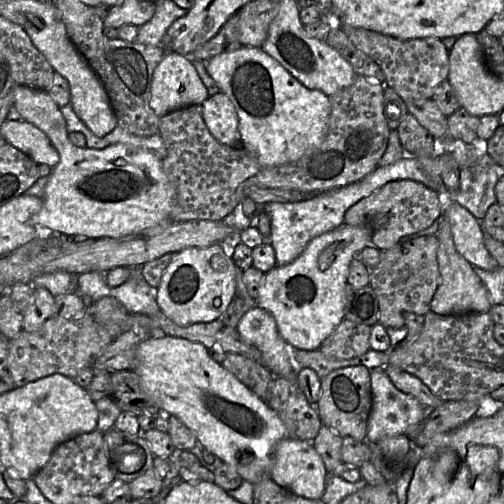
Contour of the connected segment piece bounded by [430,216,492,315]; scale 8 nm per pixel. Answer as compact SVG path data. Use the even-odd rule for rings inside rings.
M441 216L439 220L440 225L437 231L437 238L439 240L437 260L440 282L431 301L430 311L440 315L490 312L492 304L485 285L475 274L474 266L457 251L447 218Z

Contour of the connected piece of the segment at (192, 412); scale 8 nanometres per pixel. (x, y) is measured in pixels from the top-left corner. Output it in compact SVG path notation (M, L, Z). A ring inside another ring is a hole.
M174 336L150 337L137 346L133 371L165 415L179 418L196 435L199 443L224 463L233 466L244 481L255 484L270 476L275 447L279 441L289 437L288 430L267 403L210 357L205 345Z

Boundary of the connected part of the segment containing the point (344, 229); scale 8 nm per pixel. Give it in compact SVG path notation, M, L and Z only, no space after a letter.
M343 224L311 240L293 262L275 267L265 273L258 292L257 306L273 316L279 334L287 344L301 350L319 350L323 341L345 319L346 286L348 285L350 264L361 251L370 245L372 245L371 230L368 226Z

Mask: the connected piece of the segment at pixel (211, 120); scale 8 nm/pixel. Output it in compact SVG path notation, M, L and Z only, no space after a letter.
M222 92L209 96L202 104L204 122L221 144L240 147L239 119L232 101Z

